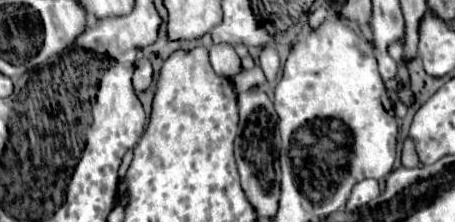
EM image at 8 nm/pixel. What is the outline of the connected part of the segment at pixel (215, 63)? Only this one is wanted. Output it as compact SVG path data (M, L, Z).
M213 44L209 50L209 58L211 58L211 66L215 68L215 72L219 72L219 76L233 78L243 72L241 58L229 44Z

